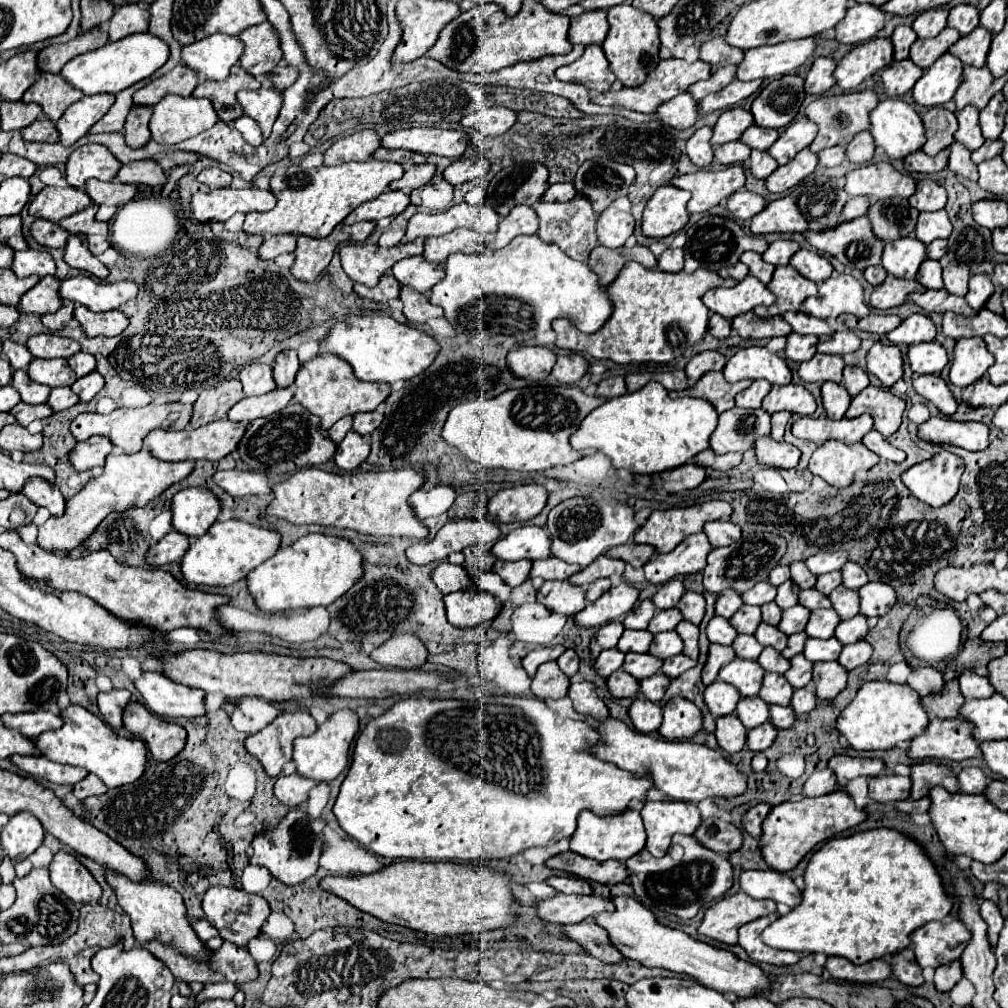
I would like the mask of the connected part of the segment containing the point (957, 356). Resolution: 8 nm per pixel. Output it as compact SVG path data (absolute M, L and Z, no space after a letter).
M981 337L957 339L953 349L949 379L957 387L967 387L977 379L981 379L991 365L993 365L993 355L989 353Z

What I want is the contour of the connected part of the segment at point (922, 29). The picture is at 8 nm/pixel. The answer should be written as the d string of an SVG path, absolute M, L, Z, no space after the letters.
M929 9L913 21L913 31L919 39L929 39L939 35L947 27L947 11L945 9Z

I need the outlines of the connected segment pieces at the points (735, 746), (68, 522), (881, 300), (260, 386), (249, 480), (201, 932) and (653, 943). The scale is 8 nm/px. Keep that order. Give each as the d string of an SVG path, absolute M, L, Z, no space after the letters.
M735 713L717 717L717 741L721 749L733 755L745 747L745 739L747 739L747 729L739 721L739 717L735 717Z
M141 449L139 453L133 455L111 453L105 459L103 473L91 477L75 497L67 499L65 513L61 517L49 517L39 527L37 543L47 551L67 553L69 549L77 547L83 539L87 539L109 513L125 511L129 507L145 507L167 487L171 487L177 481L183 481L191 473L191 469L193 469L193 461L181 461L181 463L159 461L153 455L149 455L147 449Z
M887 275L887 279L881 285L877 285L875 291L871 293L869 305L875 309L891 309L905 303L907 295L913 291L925 291L925 287L915 279L907 281L907 279Z
M251 363L241 369L239 381L243 383L245 397L263 395L275 389L275 381L271 381L271 367L265 363Z
M217 471L213 475L213 483L223 487L233 497L245 495L267 495L271 493L267 477L259 471Z
M205 919L191 921L191 925L195 927L195 933L199 935L199 939L203 939L203 941L209 941L209 939L213 939L213 937L217 937L217 935L219 935L219 933L217 933L217 929L215 929L215 927L211 927L211 923L209 923L209 921L205 921Z
M613 897L613 903L615 911L597 915L595 921L607 929L607 933L611 935L611 943L615 943L615 947L627 959L639 961L645 967L663 967L675 973L687 973L695 977L699 983L721 993L735 993L739 999L755 997L771 983L769 975L763 973L761 967L749 961L741 961L735 953L713 947L705 941L697 941L683 931L659 925L655 915L639 901L631 897Z

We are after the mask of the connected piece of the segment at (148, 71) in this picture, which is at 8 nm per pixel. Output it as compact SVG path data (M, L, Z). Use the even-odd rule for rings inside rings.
M149 31L133 33L115 43L107 43L95 51L89 51L71 59L71 63L67 63L67 67L63 67L61 73L73 87L81 89L85 95L97 95L97 93L115 95L127 89L129 85L153 75L161 65L165 65L165 61L169 59L169 53L171 53L169 45L157 35Z

